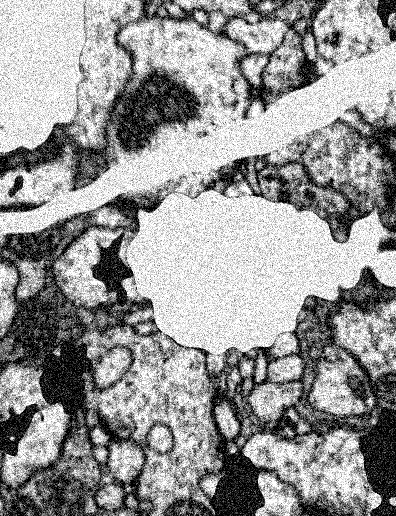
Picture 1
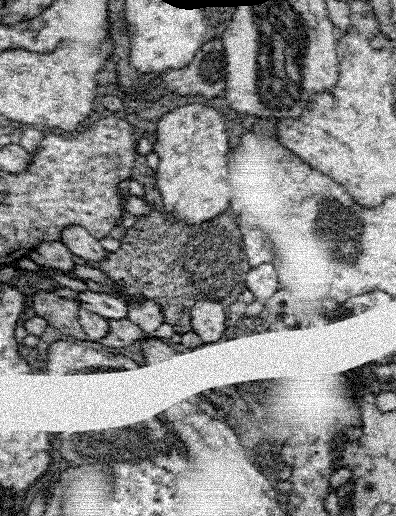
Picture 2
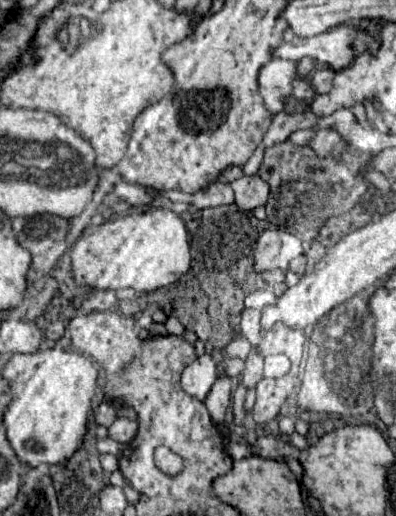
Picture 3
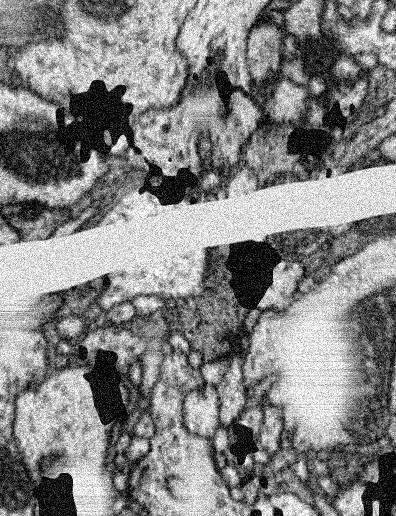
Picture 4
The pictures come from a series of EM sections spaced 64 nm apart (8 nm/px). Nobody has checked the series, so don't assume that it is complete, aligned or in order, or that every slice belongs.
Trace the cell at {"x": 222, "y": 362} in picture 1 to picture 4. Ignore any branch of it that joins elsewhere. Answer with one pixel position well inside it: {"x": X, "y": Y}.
{"x": 202, "y": 410}

